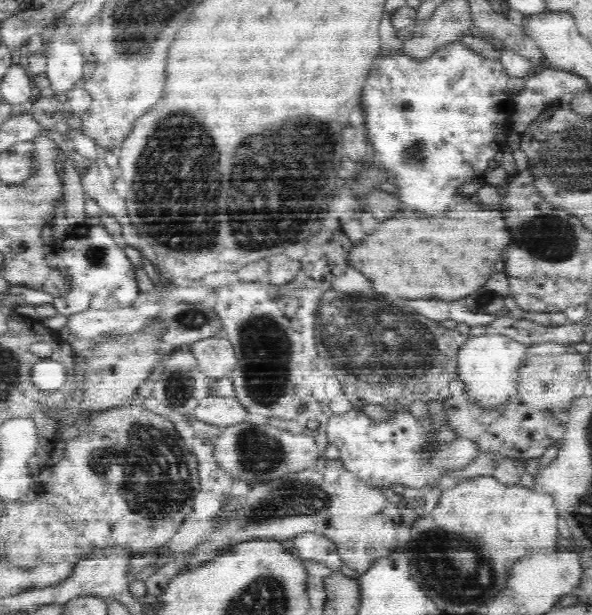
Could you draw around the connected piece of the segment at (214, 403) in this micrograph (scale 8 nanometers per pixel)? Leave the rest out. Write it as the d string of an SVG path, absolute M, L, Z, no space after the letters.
M207 395L197 405L194 418L224 428L248 421L247 409L237 398Z

